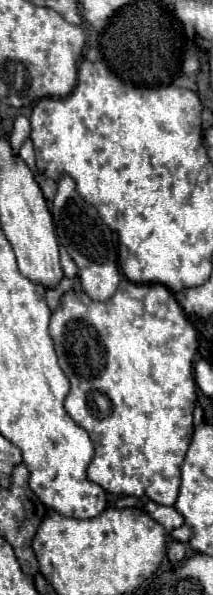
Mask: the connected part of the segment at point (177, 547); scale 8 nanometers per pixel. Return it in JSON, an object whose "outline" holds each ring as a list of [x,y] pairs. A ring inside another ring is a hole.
{"outline":[[[170,543],[170,545],[168,545],[168,559],[170,559],[172,563],[182,561],[184,557],[186,557],[186,547],[184,547],[184,543]]]}

